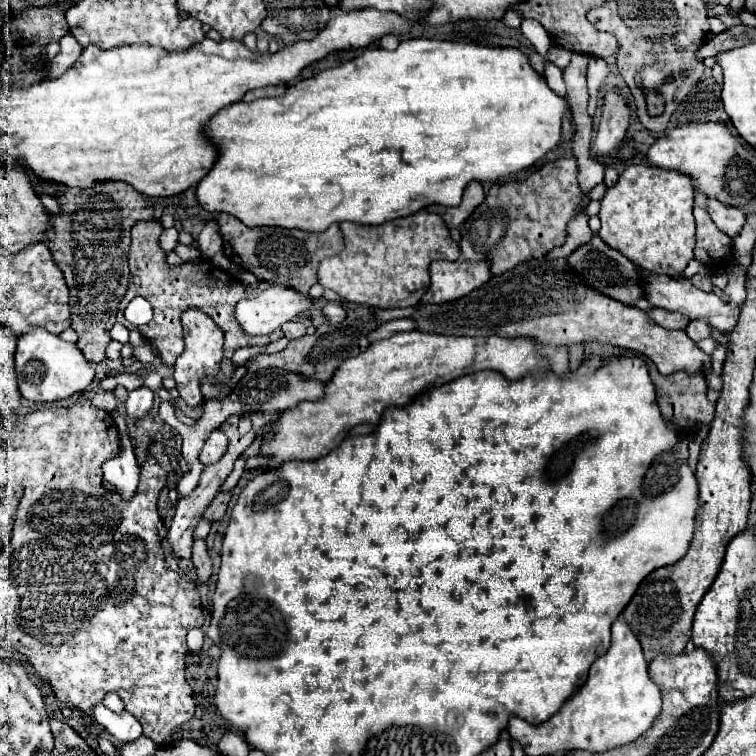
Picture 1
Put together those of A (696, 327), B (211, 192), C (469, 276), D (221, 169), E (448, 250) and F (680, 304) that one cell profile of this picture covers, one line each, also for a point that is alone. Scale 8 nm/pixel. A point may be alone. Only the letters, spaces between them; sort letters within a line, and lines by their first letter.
A
B D
C
E
F

